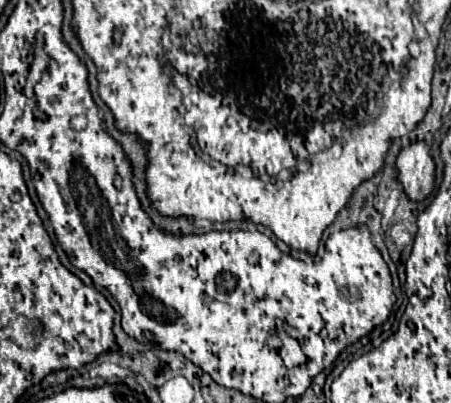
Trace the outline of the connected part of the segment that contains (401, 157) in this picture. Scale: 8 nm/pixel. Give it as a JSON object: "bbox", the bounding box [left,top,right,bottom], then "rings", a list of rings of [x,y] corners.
{"bbox":[396,140,434,200],"rings":[[[412,140],[396,158],[400,182],[410,200],[424,200],[434,190],[434,160],[422,140]]]}

